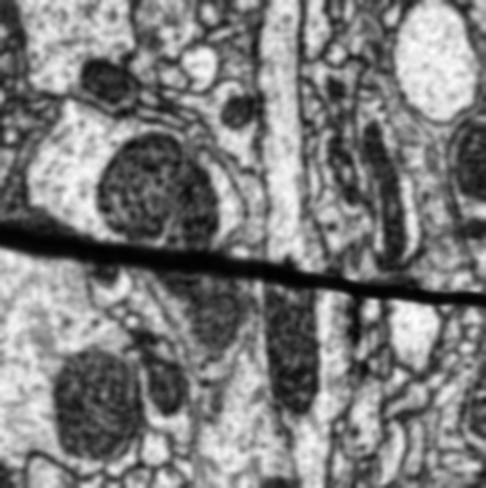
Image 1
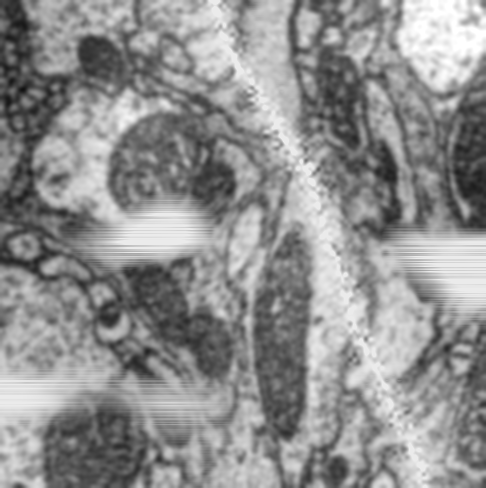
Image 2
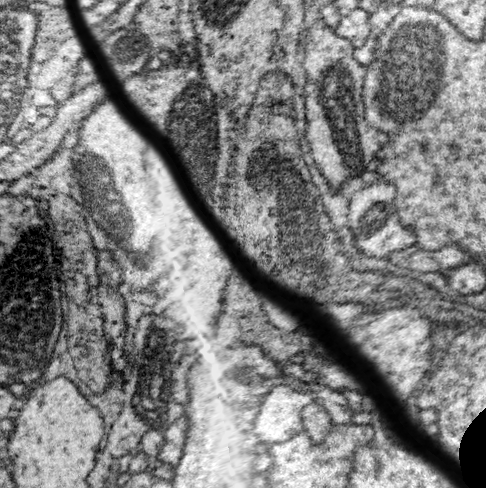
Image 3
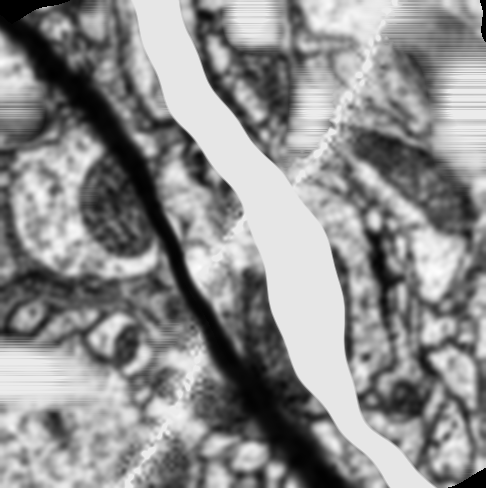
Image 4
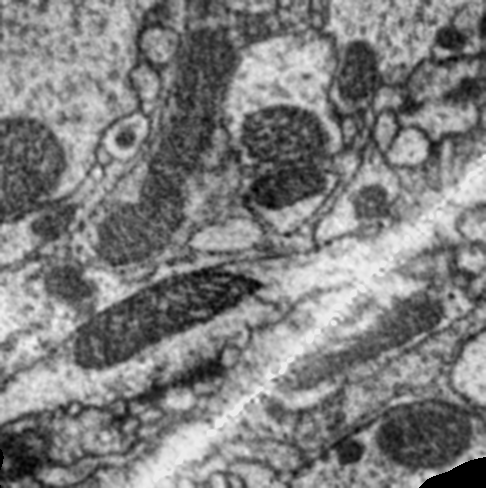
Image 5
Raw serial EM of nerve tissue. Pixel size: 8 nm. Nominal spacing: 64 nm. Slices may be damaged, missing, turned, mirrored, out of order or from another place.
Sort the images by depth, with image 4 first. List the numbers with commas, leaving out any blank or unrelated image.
4, 3, 2, 1, 5

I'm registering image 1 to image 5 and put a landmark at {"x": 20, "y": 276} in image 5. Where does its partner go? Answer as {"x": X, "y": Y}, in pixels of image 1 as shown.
{"x": 206, "y": 425}

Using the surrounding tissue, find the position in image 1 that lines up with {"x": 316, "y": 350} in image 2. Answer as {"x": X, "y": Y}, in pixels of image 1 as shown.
{"x": 325, "y": 323}

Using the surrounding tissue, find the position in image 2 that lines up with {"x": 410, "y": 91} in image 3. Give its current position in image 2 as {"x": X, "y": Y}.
{"x": 80, "y": 428}

